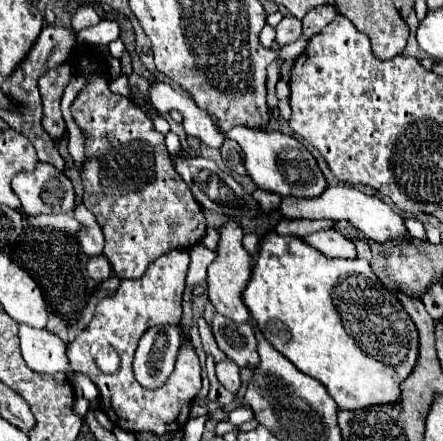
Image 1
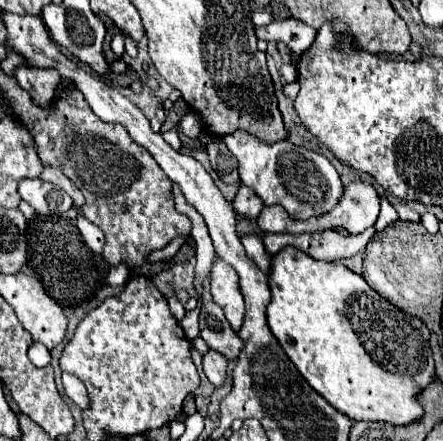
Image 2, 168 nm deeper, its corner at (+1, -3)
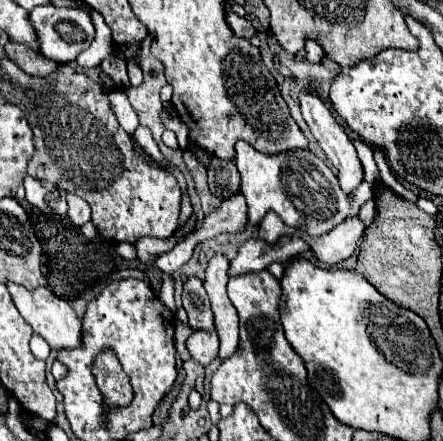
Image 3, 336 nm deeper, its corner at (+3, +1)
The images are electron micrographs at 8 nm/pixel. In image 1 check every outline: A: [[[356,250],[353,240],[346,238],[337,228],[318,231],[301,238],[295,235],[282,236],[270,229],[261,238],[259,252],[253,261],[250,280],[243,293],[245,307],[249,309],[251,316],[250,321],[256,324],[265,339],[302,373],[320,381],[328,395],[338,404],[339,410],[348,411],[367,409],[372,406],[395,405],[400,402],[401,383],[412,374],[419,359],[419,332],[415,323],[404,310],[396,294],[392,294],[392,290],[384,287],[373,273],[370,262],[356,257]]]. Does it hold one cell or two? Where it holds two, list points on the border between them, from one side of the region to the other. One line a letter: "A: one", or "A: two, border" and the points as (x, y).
A: two, border (300, 238), (329, 257), (356, 258)

